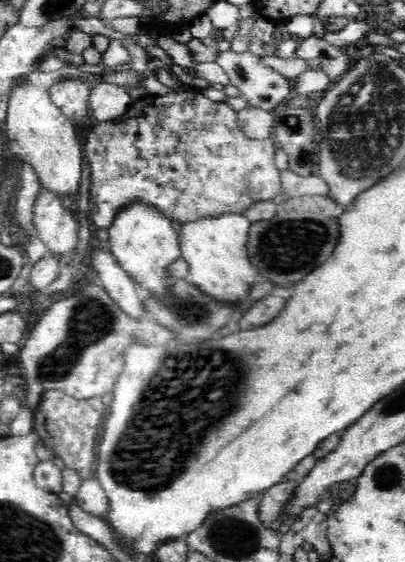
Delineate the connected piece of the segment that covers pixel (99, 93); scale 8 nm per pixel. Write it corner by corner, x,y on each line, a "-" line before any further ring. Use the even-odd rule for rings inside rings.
100,79
90,90
88,100
92,118
96,123
108,122
124,115
132,102
126,87
100,82

